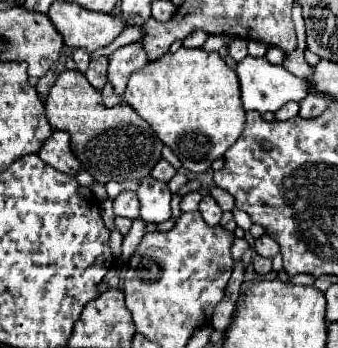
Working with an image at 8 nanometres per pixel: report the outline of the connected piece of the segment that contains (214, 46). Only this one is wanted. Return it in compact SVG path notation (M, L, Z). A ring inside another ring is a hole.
M209 35L202 48L204 48L204 50L210 50L210 52L218 52L222 46L229 46L232 40L234 40L234 38L229 36Z

